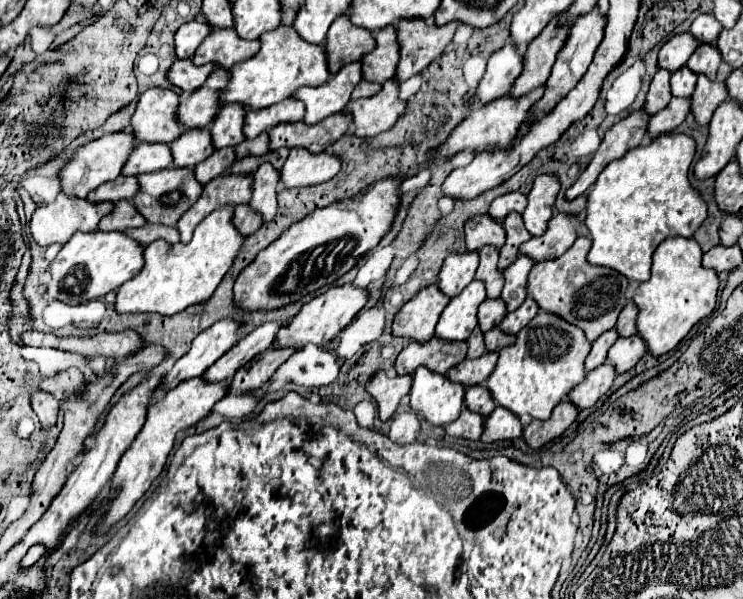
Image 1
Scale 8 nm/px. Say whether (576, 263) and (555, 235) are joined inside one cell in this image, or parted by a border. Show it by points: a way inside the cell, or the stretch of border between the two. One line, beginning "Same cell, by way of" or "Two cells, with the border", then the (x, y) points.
Two cells, with the border (535, 264), (561, 257), (570, 249), (577, 237)

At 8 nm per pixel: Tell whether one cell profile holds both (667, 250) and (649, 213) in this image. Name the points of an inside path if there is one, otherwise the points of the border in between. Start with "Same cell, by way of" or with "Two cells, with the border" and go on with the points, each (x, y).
Two cells, with the border (640, 283), (650, 278), (652, 257), (662, 241), (670, 237), (693, 238)

